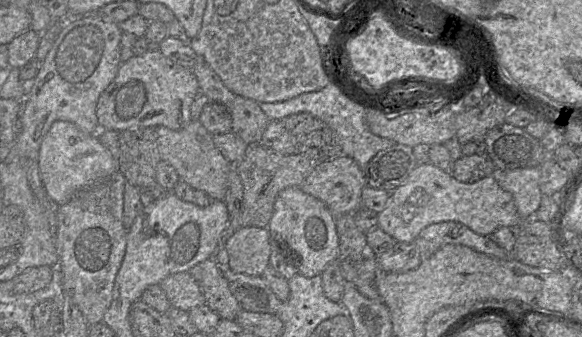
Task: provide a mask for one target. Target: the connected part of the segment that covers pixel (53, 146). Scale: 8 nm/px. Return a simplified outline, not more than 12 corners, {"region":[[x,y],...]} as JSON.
{"region":[[55,121],[38,156],[56,205],[118,170],[102,145]]}

